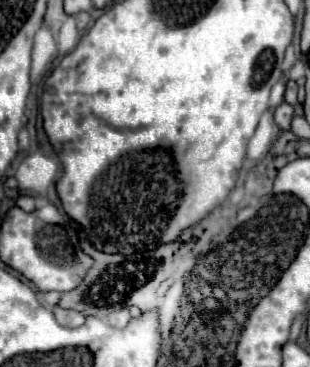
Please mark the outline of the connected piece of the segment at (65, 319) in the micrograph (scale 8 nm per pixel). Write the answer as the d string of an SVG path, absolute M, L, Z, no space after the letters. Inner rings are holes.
M58 307L54 311L54 315L56 315L58 323L64 325L64 327L78 327L78 325L84 323L84 315L78 315L78 311L66 311L66 309Z

